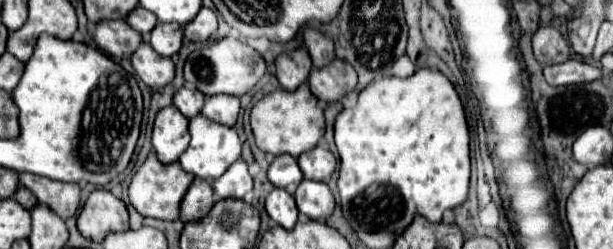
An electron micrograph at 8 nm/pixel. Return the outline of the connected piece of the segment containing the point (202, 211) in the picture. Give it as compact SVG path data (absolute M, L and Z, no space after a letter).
M194 179L180 205L180 221L188 223L202 219L204 215L208 215L212 205L214 205L214 191L210 183L202 179Z

